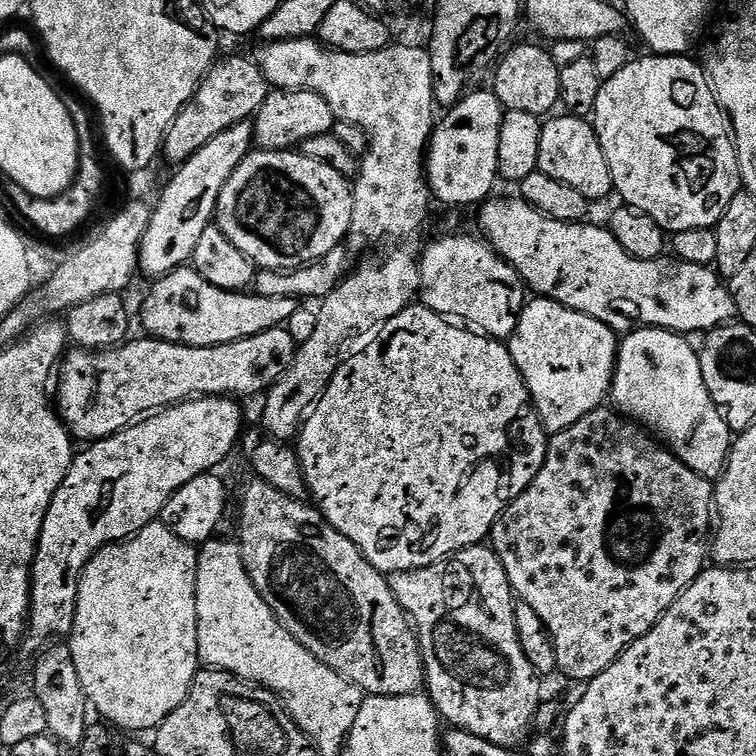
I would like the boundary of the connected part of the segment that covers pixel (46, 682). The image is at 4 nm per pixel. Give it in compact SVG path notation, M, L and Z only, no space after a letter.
M54 642L45 648L47 649L41 654L34 668L32 694L44 707L48 732L59 743L76 748L85 736L85 730L90 722L88 696L81 686L81 679L78 678L71 645L66 642Z

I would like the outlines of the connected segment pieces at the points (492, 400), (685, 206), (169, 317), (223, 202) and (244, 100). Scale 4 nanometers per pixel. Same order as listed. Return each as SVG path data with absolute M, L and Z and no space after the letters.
M423 306L404 308L366 346L366 350L351 356L334 374L314 407L309 411L294 444L296 457L300 459L304 483L308 486L315 507L354 546L362 550L362 554L378 571L391 574L409 572L415 568L425 568L446 560L455 552L483 545L492 535L492 527L511 504L534 482L534 478L542 470L544 459L548 453L549 433L544 430L540 415L532 406L526 382L514 366L514 358L510 354L507 343L494 340L467 326L457 326L434 310Z
M644 54L641 60L629 59L625 68L618 70L618 74L614 74L614 78L604 81L598 94L594 113L594 127L602 142L606 162L610 162L610 174L612 175L615 195L617 197L620 195L624 199L621 201L627 207L637 208L646 214L650 214L650 218L654 218L654 222L658 222L658 226L662 226L665 233L668 234L682 230L698 230L699 228L715 229L716 223L722 218L722 214L726 214L726 206L730 206L730 202L742 190L740 163L736 157L736 141L730 131L730 121L724 109L720 107L716 93L712 91L712 86L708 83L707 76L704 75L703 67L697 61L695 64L694 61L688 59L692 58L687 55L658 56L655 54Z
M191 266L175 268L170 274L159 277L156 284L148 292L144 305L140 308L140 320L149 337L165 340L171 344L182 346L198 346L209 348L210 346L222 346L230 342L238 342L242 338L250 338L254 334L262 334L266 330L283 328L290 318L294 318L298 302L294 298L266 298L257 296L255 291L227 292L202 278Z
M253 150L240 163L238 170L234 170L234 174L226 182L226 186L222 186L222 194L216 203L214 224L215 227L220 228L226 234L226 238L230 238L230 242L234 242L234 246L238 246L238 250L242 250L242 254L246 254L246 258L252 260L257 269L291 270L300 268L304 264L312 264L315 260L320 260L326 254L330 254L330 250L341 247L345 243L344 235L349 235L352 232L352 184L349 177L338 174L338 170L333 170L332 167L326 166L314 158L306 158L303 151L265 152L263 150Z
M232 56L229 60L223 60L213 64L212 69L204 75L200 89L192 95L192 101L168 127L162 156L163 159L168 159L172 166L185 164L199 148L210 142L210 138L214 138L214 134L222 134L222 130L230 130L230 126L255 117L262 102L266 102L270 85L255 59Z

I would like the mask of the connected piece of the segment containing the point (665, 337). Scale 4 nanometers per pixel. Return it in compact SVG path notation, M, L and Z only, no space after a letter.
M637 327L628 337L621 339L616 354L616 373L612 379L610 400L621 416L637 423L647 430L668 451L673 452L694 474L710 481L719 480L728 464L728 454L732 451L733 432L726 426L718 406L706 390L702 378L702 366L697 349L689 346L687 339L679 332L667 332L664 328Z

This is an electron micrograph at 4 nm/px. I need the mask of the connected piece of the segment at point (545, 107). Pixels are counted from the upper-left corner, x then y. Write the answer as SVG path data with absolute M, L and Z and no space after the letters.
M518 44L509 47L501 55L494 69L494 75L491 77L493 78L490 84L491 91L495 92L498 102L509 112L518 110L522 114L547 117L555 113L560 104L561 65L552 57L547 47L539 48L536 44Z

